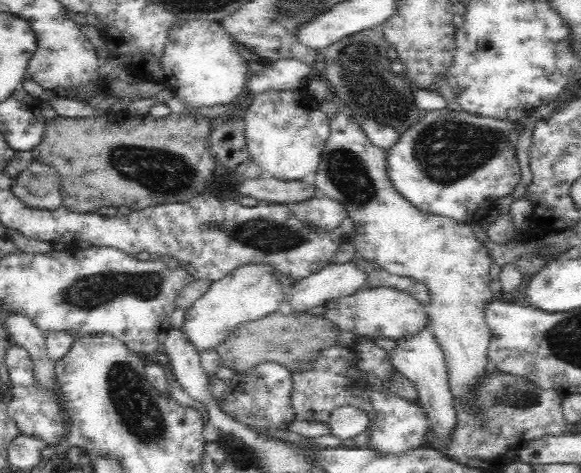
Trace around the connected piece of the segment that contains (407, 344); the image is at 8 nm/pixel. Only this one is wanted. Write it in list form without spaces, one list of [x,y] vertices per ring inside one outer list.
[[[429,327],[420,334],[398,341],[398,346],[390,351],[390,358],[397,371],[414,384],[417,396],[420,398],[420,406],[426,411],[433,433],[428,447],[440,455],[448,456],[444,451],[452,443],[452,435],[458,427],[459,411],[457,411],[457,403],[450,391],[449,375],[442,350]]]

